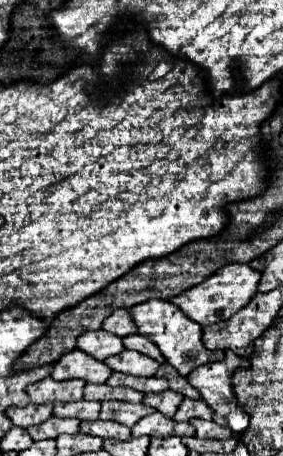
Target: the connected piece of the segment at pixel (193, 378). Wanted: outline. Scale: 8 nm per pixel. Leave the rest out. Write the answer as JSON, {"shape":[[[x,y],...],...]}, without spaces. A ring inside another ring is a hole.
{"shape":[[[226,351],[226,359],[218,363],[206,363],[196,367],[188,375],[188,381],[200,391],[202,399],[212,407],[214,421],[218,425],[230,427],[236,435],[244,433],[250,425],[250,415],[236,401],[232,389],[232,373],[236,367],[246,367],[246,359],[232,351]]]}

